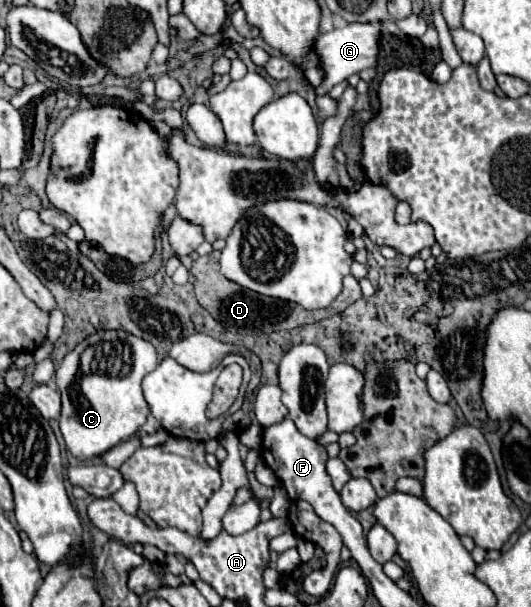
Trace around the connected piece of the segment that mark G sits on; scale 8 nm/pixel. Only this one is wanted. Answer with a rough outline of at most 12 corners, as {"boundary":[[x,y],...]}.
{"boundary":[[348,23],[312,45],[326,95],[376,65],[378,23]]}

